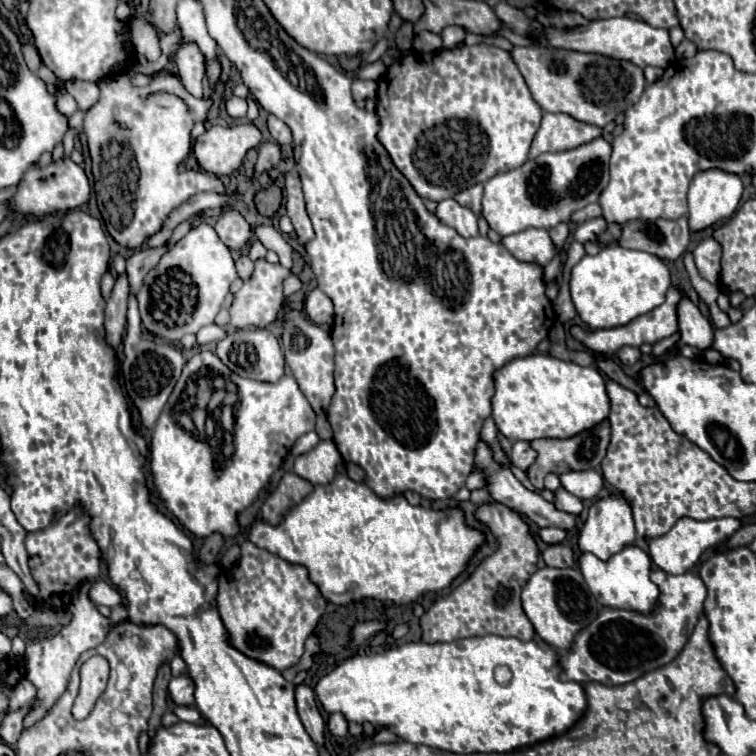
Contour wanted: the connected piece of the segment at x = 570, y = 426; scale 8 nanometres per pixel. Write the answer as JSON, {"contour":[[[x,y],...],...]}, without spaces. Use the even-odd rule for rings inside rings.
{"contour":[[[524,356],[502,366],[494,374],[496,394],[492,416],[498,430],[510,440],[572,438],[604,422],[610,412],[606,380],[598,368],[578,366],[552,356]]]}

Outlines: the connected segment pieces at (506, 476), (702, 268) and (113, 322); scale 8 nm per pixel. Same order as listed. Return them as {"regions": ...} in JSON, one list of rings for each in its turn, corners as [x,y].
{"regions":[[[[478,440],[476,444],[476,456],[474,456],[474,470],[482,470],[484,472],[484,478],[486,478],[486,490],[490,492],[490,496],[496,500],[496,502],[502,502],[518,512],[522,512],[524,516],[528,516],[532,522],[536,522],[540,528],[548,528],[548,526],[554,526],[554,528],[564,528],[564,530],[570,530],[574,528],[574,516],[566,514],[566,512],[558,512],[550,502],[546,502],[542,496],[534,494],[532,490],[524,488],[518,478],[512,474],[510,468],[504,468],[500,466],[494,458],[492,458],[492,448],[484,442],[484,440]]],[[[712,238],[702,240],[694,250],[694,260],[700,276],[712,282],[714,286],[718,286],[718,276],[720,276],[720,256],[722,256],[720,244]]],[[[126,272],[118,274],[112,294],[106,302],[106,332],[108,342],[118,348],[122,344],[122,332],[126,330],[126,300],[130,294],[130,284]]]]}

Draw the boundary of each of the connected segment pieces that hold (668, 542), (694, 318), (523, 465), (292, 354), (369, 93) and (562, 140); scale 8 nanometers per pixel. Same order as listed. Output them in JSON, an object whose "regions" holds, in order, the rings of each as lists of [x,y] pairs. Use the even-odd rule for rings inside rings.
{"regions":[[[[680,518],[666,534],[658,538],[650,538],[650,558],[652,562],[662,568],[668,574],[684,574],[688,570],[694,570],[694,566],[718,544],[726,542],[736,530],[740,528],[740,520],[734,518],[712,518],[712,520],[694,520],[694,518]]],[[[682,292],[676,312],[678,312],[678,328],[680,328],[682,338],[674,348],[690,344],[690,346],[696,346],[698,350],[706,350],[712,344],[714,330],[710,322],[702,316],[698,306],[688,298],[688,294]]],[[[514,442],[512,452],[510,452],[510,460],[516,468],[526,470],[536,460],[536,452],[530,448],[528,442]]],[[[298,310],[284,312],[282,326],[284,326],[282,346],[284,346],[284,354],[286,354],[286,364],[292,372],[292,376],[296,378],[302,394],[308,398],[310,406],[314,408],[314,412],[324,416],[330,406],[330,400],[336,392],[336,388],[334,388],[334,346],[332,346],[330,334],[324,332],[312,320],[306,320],[306,316],[300,314]]],[[[356,78],[352,82],[352,96],[354,96],[356,102],[362,102],[364,98],[374,98],[376,96],[376,82],[374,80]]],[[[546,112],[534,136],[528,158],[536,158],[544,152],[560,152],[560,150],[576,148],[580,144],[594,140],[596,136],[600,136],[600,132],[602,130],[598,126],[580,122],[568,114]]]]}

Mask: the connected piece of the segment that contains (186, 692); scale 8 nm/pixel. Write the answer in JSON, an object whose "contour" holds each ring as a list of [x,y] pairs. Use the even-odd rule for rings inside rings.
{"contour":[[[186,674],[170,680],[168,694],[174,700],[174,704],[180,704],[180,706],[182,704],[184,706],[192,706],[194,704],[194,684]]]}

